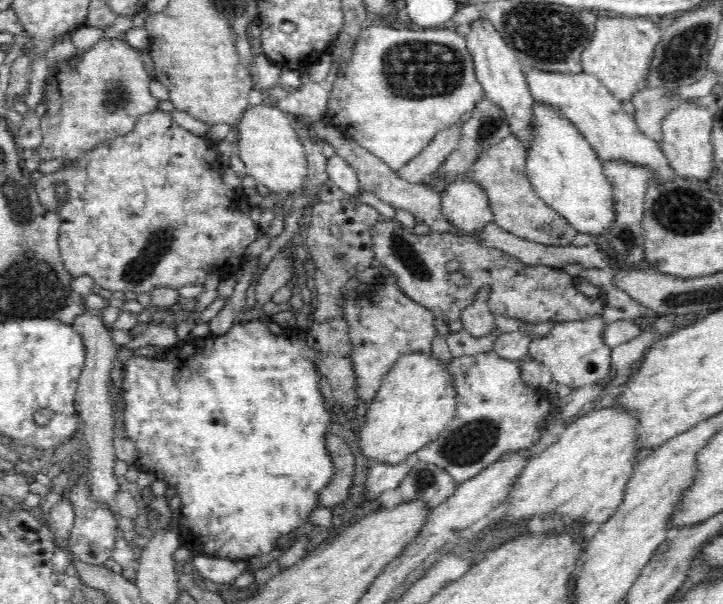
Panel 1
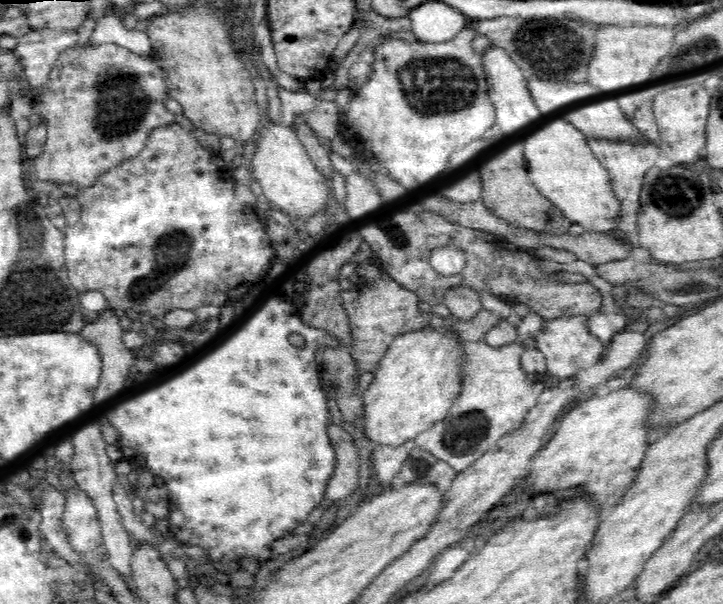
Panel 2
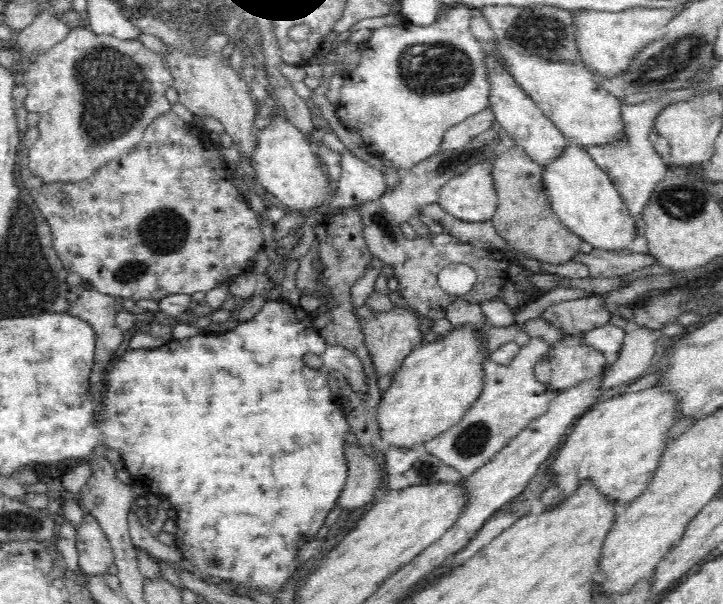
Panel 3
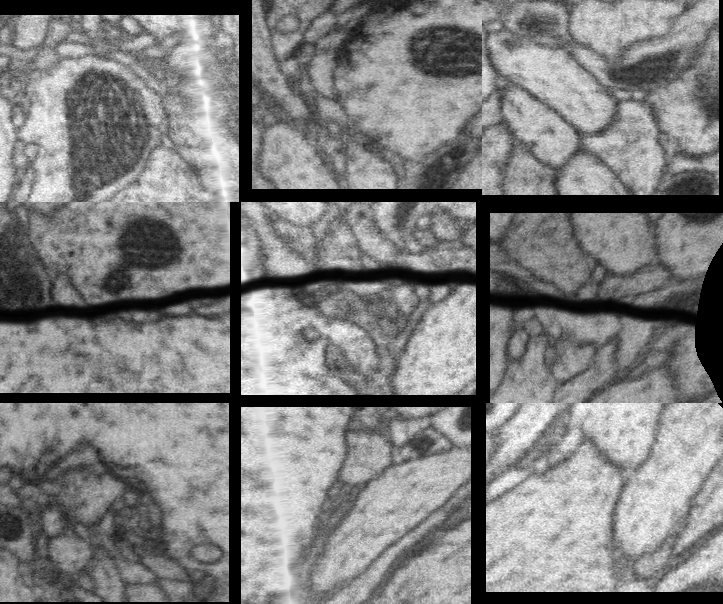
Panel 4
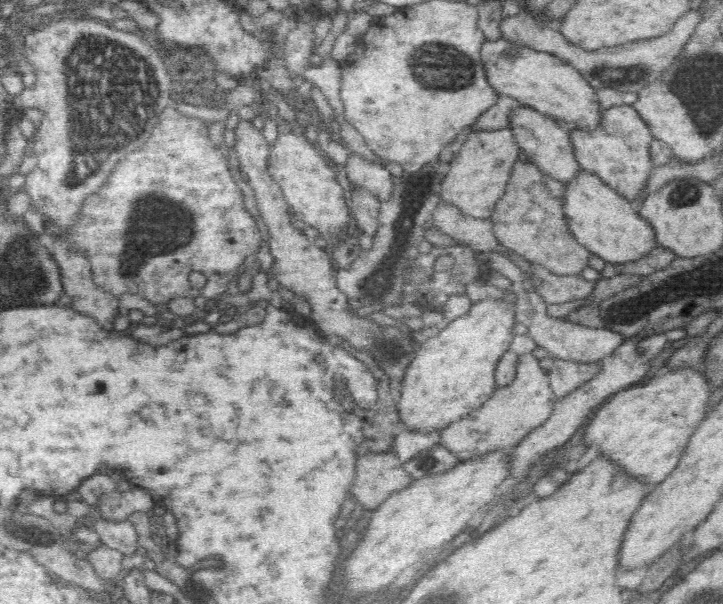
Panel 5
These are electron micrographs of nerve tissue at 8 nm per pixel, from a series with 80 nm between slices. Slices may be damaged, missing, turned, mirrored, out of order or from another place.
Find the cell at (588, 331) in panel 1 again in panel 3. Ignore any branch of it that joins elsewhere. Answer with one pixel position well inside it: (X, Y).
(573, 362)

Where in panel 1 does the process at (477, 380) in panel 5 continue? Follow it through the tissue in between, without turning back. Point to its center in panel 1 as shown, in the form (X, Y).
(416, 400)

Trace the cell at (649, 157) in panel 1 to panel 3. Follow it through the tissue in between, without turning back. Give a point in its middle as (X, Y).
(587, 115)

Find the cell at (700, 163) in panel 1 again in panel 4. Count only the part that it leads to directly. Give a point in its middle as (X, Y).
(695, 110)

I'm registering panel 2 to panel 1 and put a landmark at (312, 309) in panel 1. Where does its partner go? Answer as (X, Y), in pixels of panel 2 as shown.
(302, 291)

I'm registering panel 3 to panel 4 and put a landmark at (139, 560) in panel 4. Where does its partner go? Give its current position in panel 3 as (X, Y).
(158, 565)

